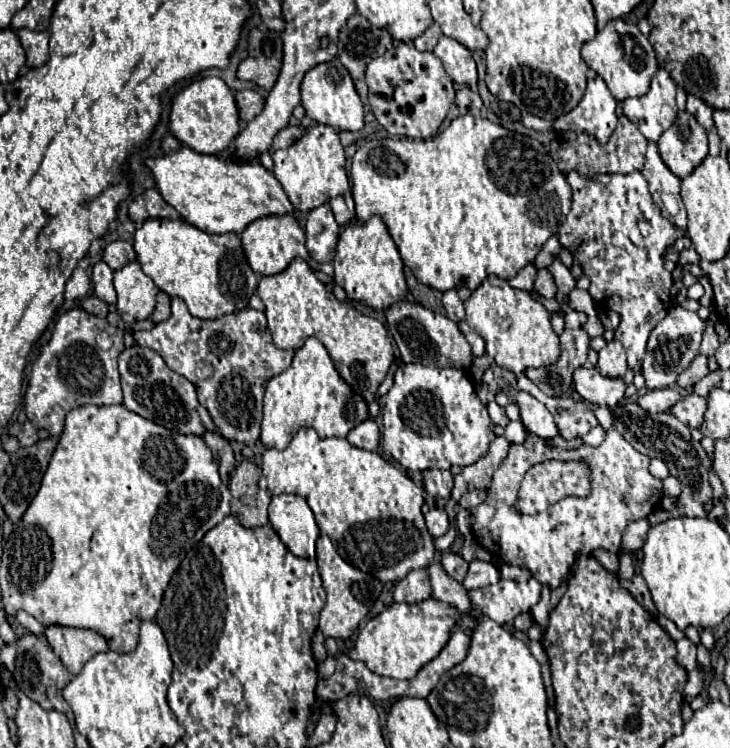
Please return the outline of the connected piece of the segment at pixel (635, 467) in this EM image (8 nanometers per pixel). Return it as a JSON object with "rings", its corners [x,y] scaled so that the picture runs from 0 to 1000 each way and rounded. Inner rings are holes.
{"rings":[[[841,568],[830,576],[825,595],[800,595],[789,603],[748,598],[740,584],[723,579],[723,587],[715,595],[699,595],[696,611],[677,630],[666,670],[647,680],[649,721],[677,745],[685,745],[696,755],[723,761],[732,774],[759,787],[775,777],[778,761],[792,737],[811,739],[816,734],[830,734],[836,739],[844,739],[849,734],[849,721],[858,702],[888,691],[888,686],[904,675],[907,643],[896,640],[888,632],[888,622],[890,614],[874,606]],[[751,614],[800,614],[808,622],[808,662],[803,667],[767,667],[751,680],[751,689],[707,691],[704,670],[710,664],[718,632],[729,622],[745,619]]]}

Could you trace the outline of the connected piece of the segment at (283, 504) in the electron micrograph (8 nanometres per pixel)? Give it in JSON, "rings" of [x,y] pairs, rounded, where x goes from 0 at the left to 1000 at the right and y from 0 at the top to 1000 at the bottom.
{"rings":[[[374,662],[367,679],[368,698],[384,715],[386,726],[416,747],[430,747],[430,729],[438,715],[427,680],[416,664],[408,662]]]}

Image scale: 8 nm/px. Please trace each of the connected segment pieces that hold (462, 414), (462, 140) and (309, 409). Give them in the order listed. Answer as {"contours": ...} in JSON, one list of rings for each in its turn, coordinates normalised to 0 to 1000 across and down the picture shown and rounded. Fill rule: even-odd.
{"contours":[[[[551,485],[540,499],[537,520],[523,531],[523,600],[526,606],[548,619],[556,630],[584,630],[584,627],[616,627],[622,622],[641,624],[649,622],[674,592],[677,566],[668,557],[666,541],[652,528],[649,512],[641,501],[622,491],[584,491],[578,485]]],[[[630,154],[625,156],[605,178],[600,178],[592,186],[584,189],[562,189],[562,186],[523,186],[523,189],[504,189],[499,191],[485,213],[482,213],[482,263],[488,271],[488,293],[490,295],[501,295],[510,287],[521,287],[551,341],[553,354],[559,354],[564,360],[564,365],[570,368],[570,373],[581,381],[589,381],[600,389],[614,389],[614,386],[627,386],[627,384],[641,384],[644,389],[649,389],[671,365],[688,370],[688,373],[701,373],[712,360],[718,360],[723,352],[732,352],[734,341],[742,336],[742,328],[751,322],[753,314],[759,314],[764,309],[764,303],[770,301],[773,290],[781,285],[784,279],[784,253],[773,237],[773,231],[762,223],[762,218],[756,215],[753,205],[748,202],[748,197],[723,180],[712,180],[707,175],[696,175],[682,164],[674,164],[668,159],[652,159],[647,154]]],[[[425,451],[405,469],[397,493],[373,504],[362,528],[362,560],[356,590],[364,598],[389,600],[411,571],[430,571],[438,587],[474,584],[488,568],[504,560],[504,539],[460,496],[447,464]]]]}

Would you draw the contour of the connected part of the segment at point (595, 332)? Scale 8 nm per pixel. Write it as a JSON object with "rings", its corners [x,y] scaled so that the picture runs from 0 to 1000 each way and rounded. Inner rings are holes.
{"rings":[[[808,421],[808,424],[805,424],[805,429],[803,429],[803,434],[800,434],[800,443],[805,445],[805,451],[822,451],[822,448],[827,445],[827,437],[825,437],[819,421]]]}

